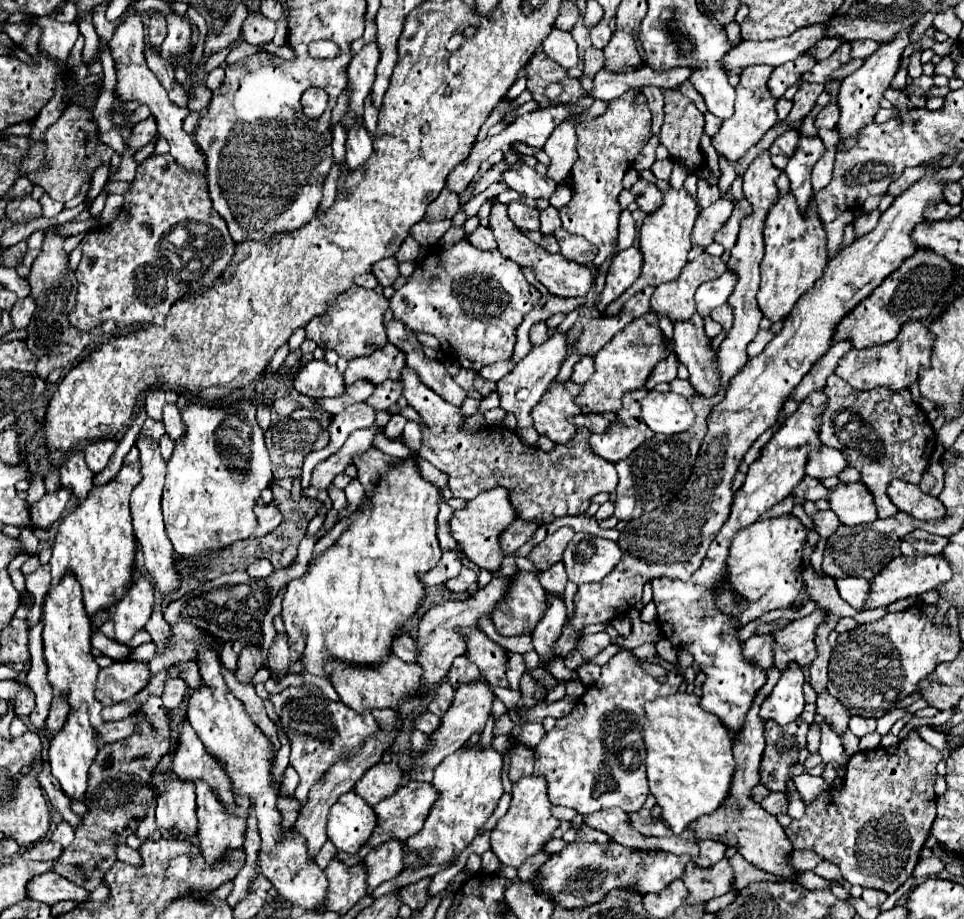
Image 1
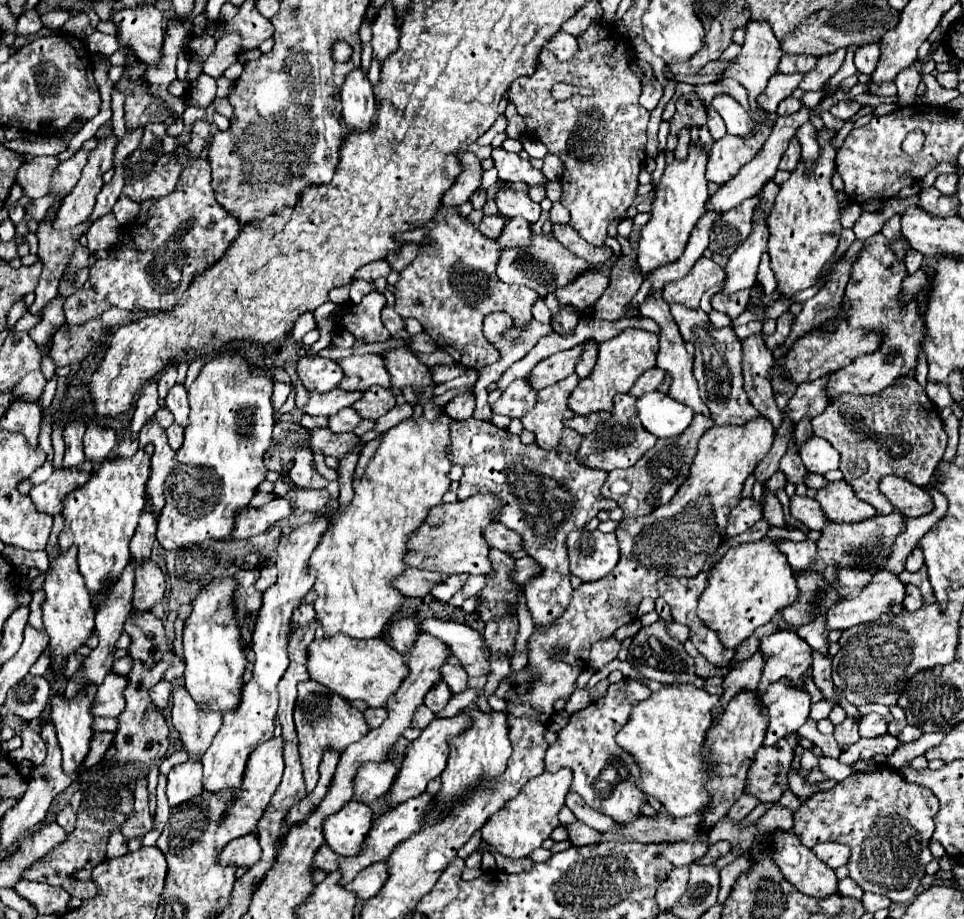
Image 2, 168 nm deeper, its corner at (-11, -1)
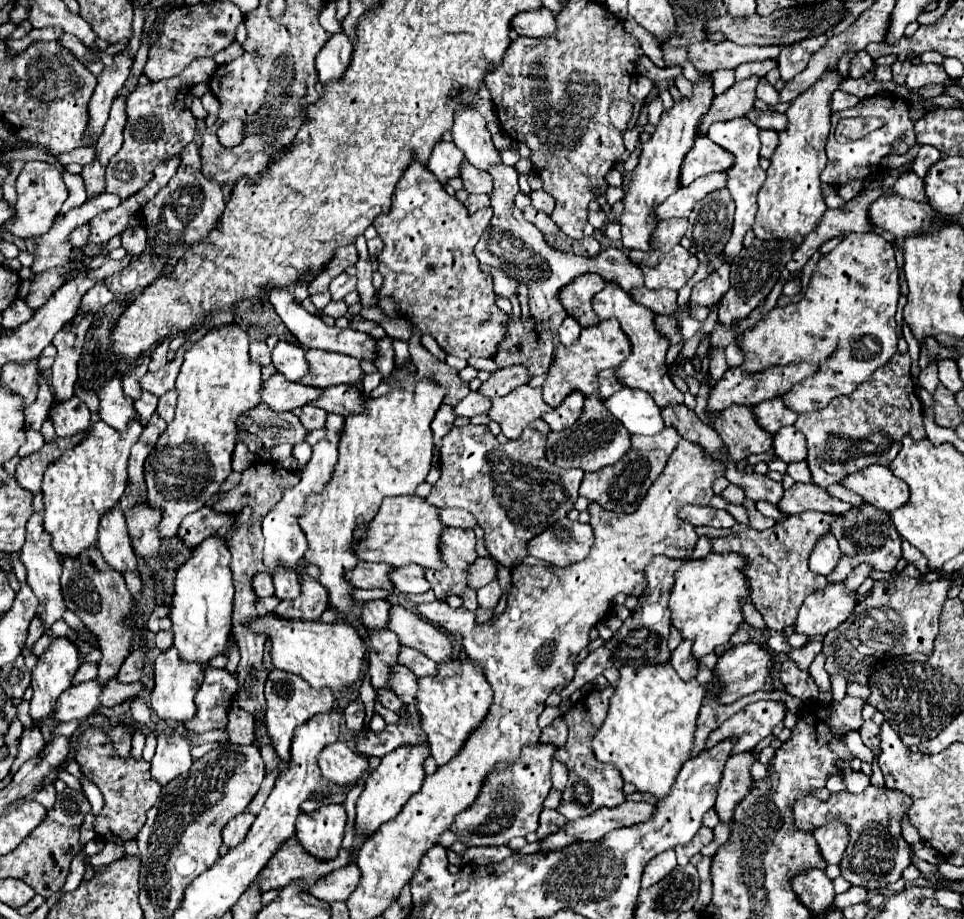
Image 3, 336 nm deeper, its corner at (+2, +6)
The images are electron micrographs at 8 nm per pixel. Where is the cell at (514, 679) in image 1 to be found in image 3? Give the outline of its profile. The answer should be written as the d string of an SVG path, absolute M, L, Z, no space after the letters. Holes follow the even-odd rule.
M498 580L482 586L478 590L478 604L480 604L480 608L494 608L498 604L500 594L502 594L502 590L498 586Z

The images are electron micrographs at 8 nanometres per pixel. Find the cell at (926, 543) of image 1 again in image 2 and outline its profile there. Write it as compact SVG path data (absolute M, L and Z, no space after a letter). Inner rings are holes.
M917 547L917 549L913 549L913 553L909 555L909 561L907 561L907 571L915 573L915 571L919 571L923 565L925 565L923 549L921 549L921 547Z

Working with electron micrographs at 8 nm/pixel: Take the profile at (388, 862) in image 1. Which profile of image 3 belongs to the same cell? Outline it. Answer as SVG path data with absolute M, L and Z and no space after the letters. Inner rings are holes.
M352 862L344 868L338 868L330 874L326 874L324 878L320 878L308 892L322 900L322 902L346 902L348 896L354 892L354 888L358 886L358 878L360 878L360 870L358 866Z

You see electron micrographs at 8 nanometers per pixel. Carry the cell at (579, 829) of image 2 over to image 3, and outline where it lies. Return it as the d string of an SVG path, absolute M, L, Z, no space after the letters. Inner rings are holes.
M544 810L540 814L540 826L536 830L538 838L546 838L546 834L554 834L554 830L562 828L566 824L566 818L562 818L562 814L558 814L556 810Z

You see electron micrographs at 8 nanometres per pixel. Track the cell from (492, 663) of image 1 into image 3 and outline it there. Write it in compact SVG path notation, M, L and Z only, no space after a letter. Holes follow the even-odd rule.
M390 606L388 628L398 636L402 646L414 648L434 662L444 662L452 658L450 636L402 606Z

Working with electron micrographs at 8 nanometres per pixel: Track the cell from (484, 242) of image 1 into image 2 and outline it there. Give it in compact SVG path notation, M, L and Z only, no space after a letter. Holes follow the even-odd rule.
M485 215L481 225L479 225L479 231L489 239L497 239L503 233L503 227L505 227L503 217L487 217Z

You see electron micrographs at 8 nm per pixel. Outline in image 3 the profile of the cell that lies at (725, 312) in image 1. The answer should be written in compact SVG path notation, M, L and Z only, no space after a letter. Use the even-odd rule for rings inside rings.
M724 262L724 266L720 266L706 280L702 280L702 282L698 282L694 286L690 302L696 304L696 306L718 304L718 300L722 298L722 294L726 294L726 290L730 288L728 274L730 274L730 266Z

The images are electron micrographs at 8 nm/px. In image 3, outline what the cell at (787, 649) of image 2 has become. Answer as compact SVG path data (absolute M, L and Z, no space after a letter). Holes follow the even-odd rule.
M752 642L726 650L712 668L718 682L718 702L732 704L742 696L762 690L770 682L770 654Z

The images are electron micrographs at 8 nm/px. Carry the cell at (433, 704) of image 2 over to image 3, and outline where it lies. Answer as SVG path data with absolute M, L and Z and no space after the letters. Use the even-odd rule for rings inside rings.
M394 666L392 672L390 672L390 682L388 682L388 688L408 706L416 706L416 690L418 690L418 684L416 684L416 676L410 674L410 670L406 670L404 666Z

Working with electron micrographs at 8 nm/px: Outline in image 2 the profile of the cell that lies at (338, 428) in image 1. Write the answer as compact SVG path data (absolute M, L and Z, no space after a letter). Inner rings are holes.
M345 407L345 409L341 409L335 417L329 417L329 429L335 431L335 433L349 433L349 431L353 431L361 421L363 421L363 417L361 417L355 409Z

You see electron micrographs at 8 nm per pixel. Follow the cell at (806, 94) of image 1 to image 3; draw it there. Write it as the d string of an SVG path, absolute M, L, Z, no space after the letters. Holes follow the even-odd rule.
M726 172L708 174L706 178L700 178L700 180L692 182L690 186L676 190L670 198L666 198L662 204L658 204L654 208L654 216L658 220L688 218L688 214L694 210L698 200L702 200L708 192L714 192L724 186L726 186Z

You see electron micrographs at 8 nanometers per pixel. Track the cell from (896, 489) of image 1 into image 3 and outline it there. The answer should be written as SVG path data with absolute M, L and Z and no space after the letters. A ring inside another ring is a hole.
M872 464L860 472L848 474L842 480L842 486L864 498L868 504L888 512L904 506L908 498L908 486L900 478L894 478L894 474L880 464Z

